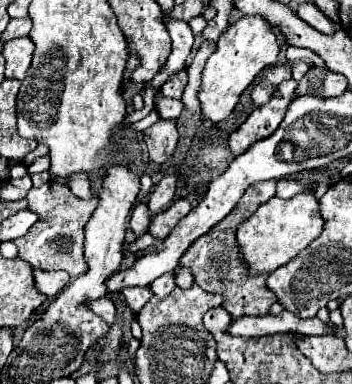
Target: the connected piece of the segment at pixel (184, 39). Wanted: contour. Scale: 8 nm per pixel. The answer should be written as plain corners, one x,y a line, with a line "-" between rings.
168,21
166,23
168,31
170,31
170,37
172,37
172,53
168,57
168,61
164,63
164,67
154,75
152,81
148,81
142,89
142,97
144,97
144,109
142,111
136,111
126,117
123,124
134,123
144,119
152,109
154,105
154,95
160,91
160,87
172,77
176,75
178,71
186,69
186,60
192,51
194,44
194,34
188,23
182,23
182,21

